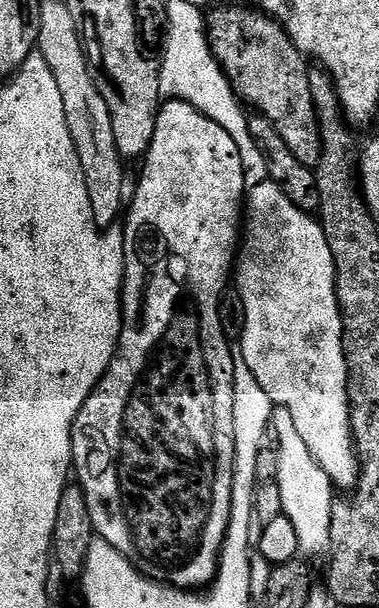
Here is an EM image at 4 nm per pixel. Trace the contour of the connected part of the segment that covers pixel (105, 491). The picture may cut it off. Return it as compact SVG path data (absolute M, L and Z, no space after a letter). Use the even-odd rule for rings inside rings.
M165 101L157 110L155 139L151 139L151 147L143 158L143 164L145 166L141 169L137 190L134 193L132 190L131 200L123 217L125 282L121 288L121 338L103 379L97 384L96 391L90 395L87 403L83 403L73 424L73 469L76 480L86 495L96 536L121 552L144 577L160 581L163 585L197 591L208 586L217 575L217 562L221 557L231 519L232 479L235 470L231 455L236 453L227 453L229 445L225 445L225 453L217 457L217 397L225 399L225 393L233 390L233 385L227 385L233 383L233 357L231 341L225 336L219 323L217 308L230 284L231 270L235 265L239 234L243 229L243 202L247 196L247 186L243 175L243 159L239 159L239 147L235 147L235 139L231 139L231 135L227 135L227 131L223 131L219 123L211 123L207 115L185 101ZM217 361L225 361L225 367L221 367ZM93 457L101 457L101 461L113 461L111 470L105 469L105 473L97 477L97 461L93 461Z

